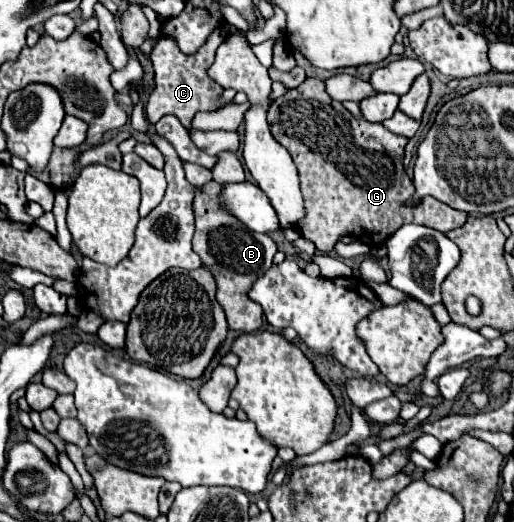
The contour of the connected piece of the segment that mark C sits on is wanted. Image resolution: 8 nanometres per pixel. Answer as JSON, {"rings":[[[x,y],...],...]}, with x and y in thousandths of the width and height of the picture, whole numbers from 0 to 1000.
{"rings":[[[434,52],[434,59],[418,59],[407,82],[399,82],[399,90],[391,90],[379,105],[356,105],[348,90],[333,82],[333,75],[309,71],[309,82],[294,98],[294,121],[302,132],[302,174],[290,182],[282,205],[290,236],[305,236],[317,220],[340,220],[364,247],[372,247],[372,228],[383,213],[426,209],[422,182],[434,174],[434,167],[403,144],[403,128],[411,128],[411,121],[416,119],[422,90],[438,79],[442,63],[446,52]]]}

